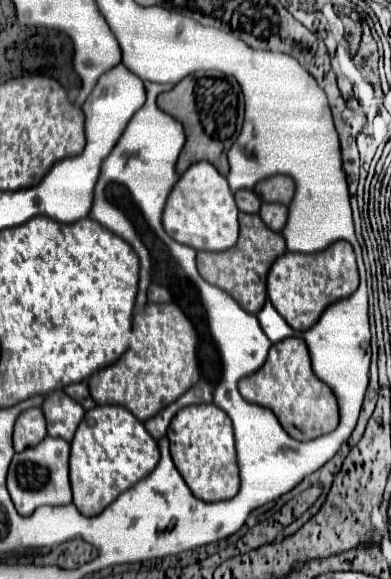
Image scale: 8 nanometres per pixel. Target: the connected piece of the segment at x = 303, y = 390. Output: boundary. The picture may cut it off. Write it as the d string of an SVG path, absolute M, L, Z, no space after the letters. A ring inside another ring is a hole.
M287 338L273 344L267 362L255 374L239 382L239 392L245 400L273 410L283 430L295 440L313 440L339 426L337 398L333 390L315 376L307 344L301 338ZM253 386L255 386L255 400L253 400Z

